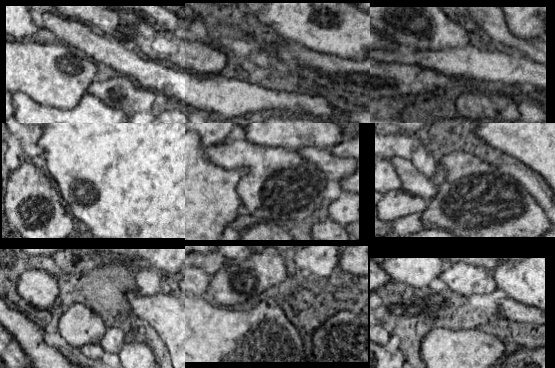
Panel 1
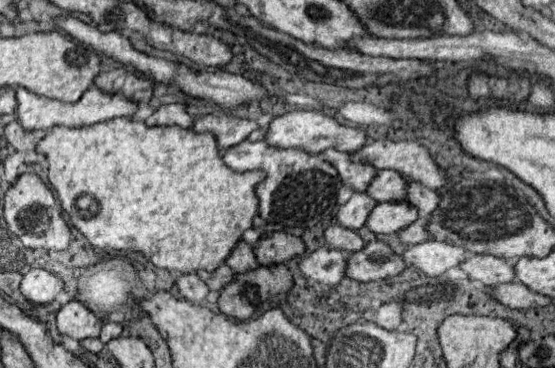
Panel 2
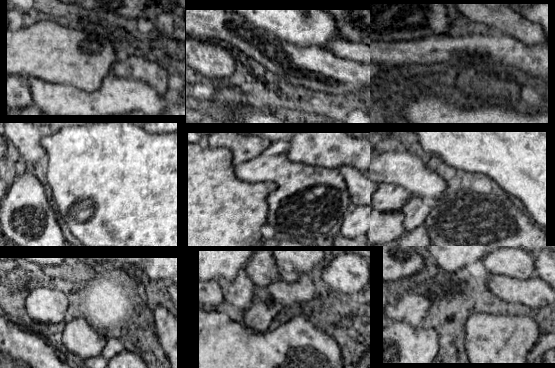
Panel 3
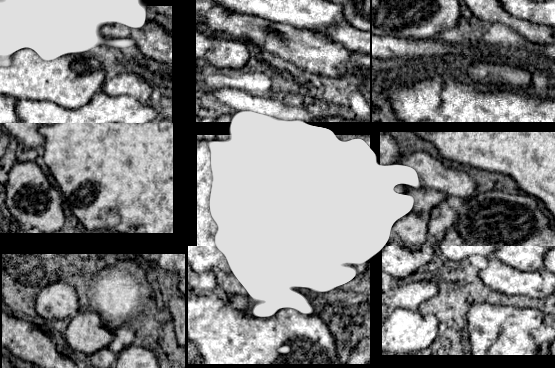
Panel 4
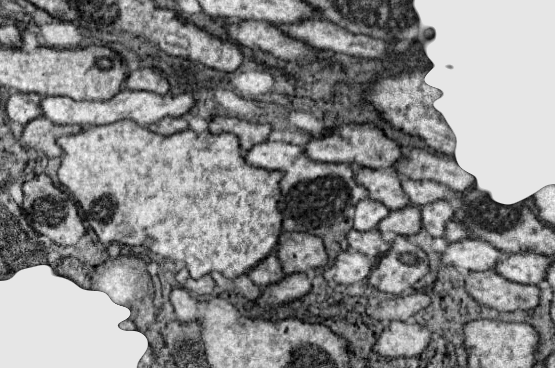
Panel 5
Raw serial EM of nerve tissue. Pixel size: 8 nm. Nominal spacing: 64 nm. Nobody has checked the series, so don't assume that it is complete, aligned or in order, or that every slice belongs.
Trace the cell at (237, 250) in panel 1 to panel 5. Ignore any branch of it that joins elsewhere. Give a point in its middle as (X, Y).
(270, 271)

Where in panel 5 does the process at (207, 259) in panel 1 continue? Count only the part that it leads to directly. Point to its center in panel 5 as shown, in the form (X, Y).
(243, 285)

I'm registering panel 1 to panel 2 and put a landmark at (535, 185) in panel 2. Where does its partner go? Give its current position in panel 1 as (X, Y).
(538, 173)

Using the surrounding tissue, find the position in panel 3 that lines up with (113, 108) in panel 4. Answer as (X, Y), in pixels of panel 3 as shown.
(136, 93)

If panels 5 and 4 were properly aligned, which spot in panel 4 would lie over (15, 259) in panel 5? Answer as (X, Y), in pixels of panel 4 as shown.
(17, 267)

